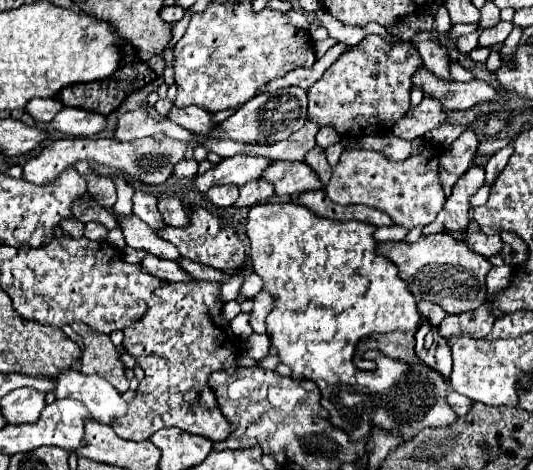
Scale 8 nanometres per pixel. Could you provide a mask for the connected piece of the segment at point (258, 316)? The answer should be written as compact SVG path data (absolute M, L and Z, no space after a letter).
M259 292L255 296L255 304L251 310L251 328L259 334L267 334L267 326L265 326L265 318L267 314L273 310L273 296L269 296L269 292Z

